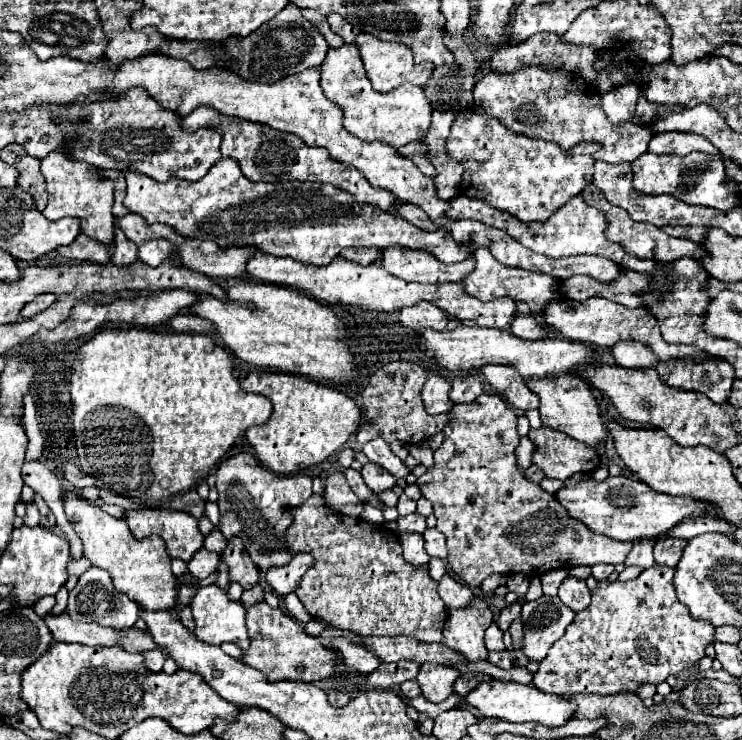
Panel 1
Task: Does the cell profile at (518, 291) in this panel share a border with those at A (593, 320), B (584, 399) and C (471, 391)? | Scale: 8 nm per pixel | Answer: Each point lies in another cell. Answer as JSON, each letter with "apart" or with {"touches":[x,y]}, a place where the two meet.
{"A":{"touches":[546,306]},"B":"apart","C":"apart"}

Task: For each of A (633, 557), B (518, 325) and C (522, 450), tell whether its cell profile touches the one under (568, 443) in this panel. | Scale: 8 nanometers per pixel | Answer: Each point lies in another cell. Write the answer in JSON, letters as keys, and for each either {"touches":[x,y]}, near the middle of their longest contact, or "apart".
{"A":"apart","B":"apart","C":{"touches":[534,448]}}

